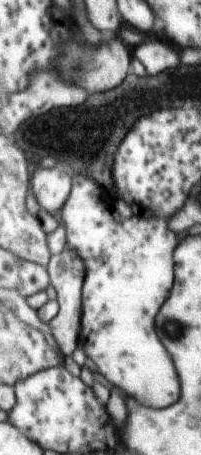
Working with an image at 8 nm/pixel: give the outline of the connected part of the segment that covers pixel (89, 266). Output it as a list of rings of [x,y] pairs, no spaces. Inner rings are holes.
[[[82,174],[71,175],[71,192],[62,208],[58,219],[62,221],[66,234],[66,250],[76,252],[84,266],[84,280],[80,296],[79,340],[82,351],[88,357],[100,376],[118,388],[122,395],[140,394],[148,406],[168,406],[178,398],[178,382],[168,354],[158,342],[155,332],[155,318],[172,286],[172,250],[184,235],[172,232],[167,226],[152,217],[133,214],[129,218],[118,215],[113,209],[110,197],[105,192],[98,192],[97,182]]]

